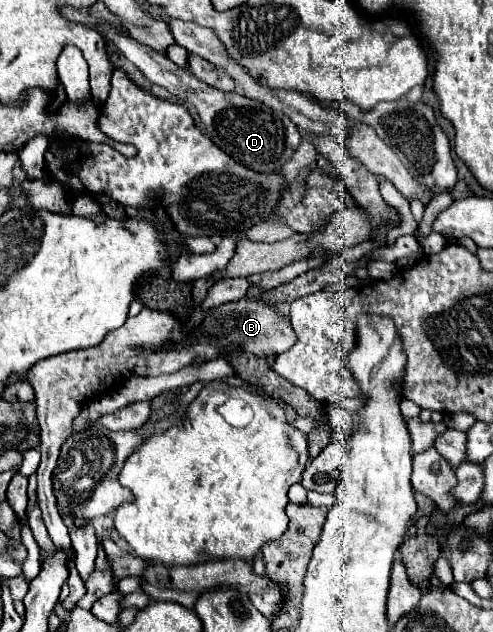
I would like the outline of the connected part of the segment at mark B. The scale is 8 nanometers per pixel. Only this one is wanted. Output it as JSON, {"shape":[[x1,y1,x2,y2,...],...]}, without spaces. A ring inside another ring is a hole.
{"shape":[[242,296,238,302,226,302,210,308,206,318,192,330,184,332,184,322,176,320,170,312,156,312,142,308,138,316,132,316,122,324,122,328,108,332,106,340,98,348,80,348,78,352,62,352,62,356,52,356,50,360,38,360,28,372,28,382,36,392,34,404,38,406,38,426,42,462,38,468,38,500,40,510,48,528,48,534,58,548,72,548,68,528,56,508,56,496,52,494,52,472,56,468,56,458,60,444,72,434,72,420,78,416,80,408,90,400,102,396,110,388,118,386,124,374,138,376,160,376,178,372,198,360,216,360,230,352,250,352,260,358,272,358,296,344,296,332,290,324,288,304,266,304,260,298,250,300],[76,396,76,400,74,400]]}

